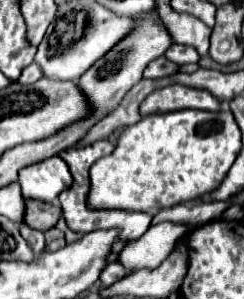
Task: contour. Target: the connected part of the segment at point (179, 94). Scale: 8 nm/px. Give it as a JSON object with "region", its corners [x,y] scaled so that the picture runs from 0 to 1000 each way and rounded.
{"region":[[[705,281],[705,288],[648,301],[648,308],[623,308],[582,341],[574,375],[582,375],[582,388],[648,381],[648,375],[697,375],[697,368],[754,368],[754,361],[885,375],[893,355],[902,355],[902,341],[844,301]]]}

